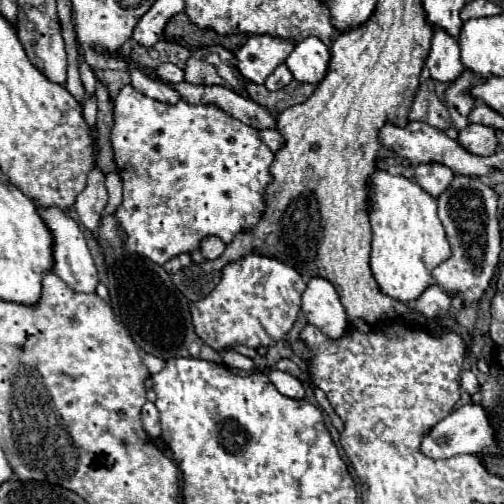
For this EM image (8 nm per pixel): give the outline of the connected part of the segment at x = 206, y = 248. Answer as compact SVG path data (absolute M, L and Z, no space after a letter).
M208 236L208 238L202 240L200 252L202 252L202 256L204 256L206 260L216 260L218 256L222 256L224 248L226 248L226 246L224 246L222 240L218 240L216 236Z

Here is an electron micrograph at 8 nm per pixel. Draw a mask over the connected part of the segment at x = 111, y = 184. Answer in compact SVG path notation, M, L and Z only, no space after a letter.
M108 172L108 174L106 174L106 188L108 188L110 200L108 200L102 216L114 214L114 210L116 210L118 204L122 202L122 182L120 182L120 178L116 176L116 172Z

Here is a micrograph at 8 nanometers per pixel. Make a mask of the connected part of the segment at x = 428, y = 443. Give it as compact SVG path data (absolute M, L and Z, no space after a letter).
M464 404L452 414L448 414L444 420L440 420L422 440L420 452L428 458L450 458L456 454L480 454L484 448L496 446L494 430L488 424L486 410L476 404Z

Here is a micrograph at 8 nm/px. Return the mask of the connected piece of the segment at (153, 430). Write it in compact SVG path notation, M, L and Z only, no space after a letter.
M146 402L142 406L142 424L144 424L144 430L148 432L150 438L160 436L160 418L158 418L158 410L152 402Z

